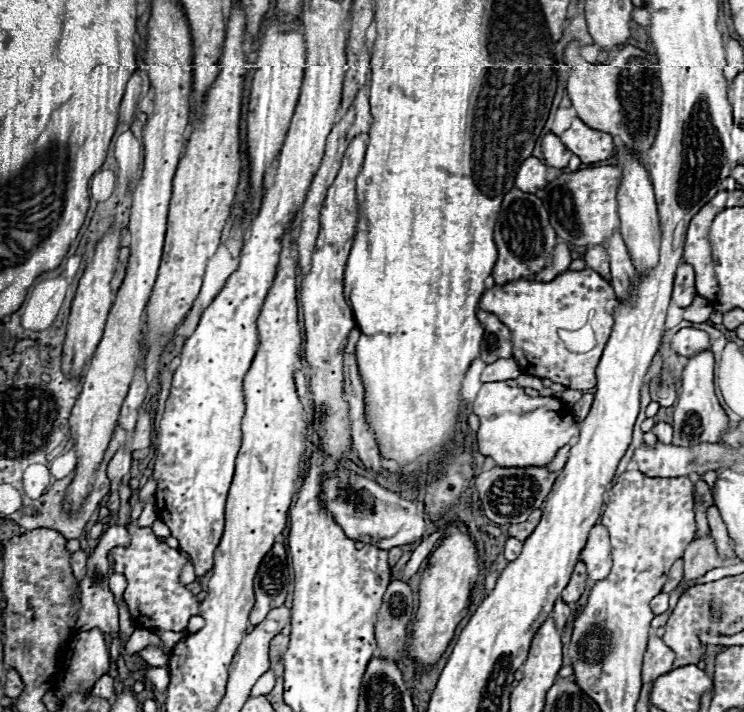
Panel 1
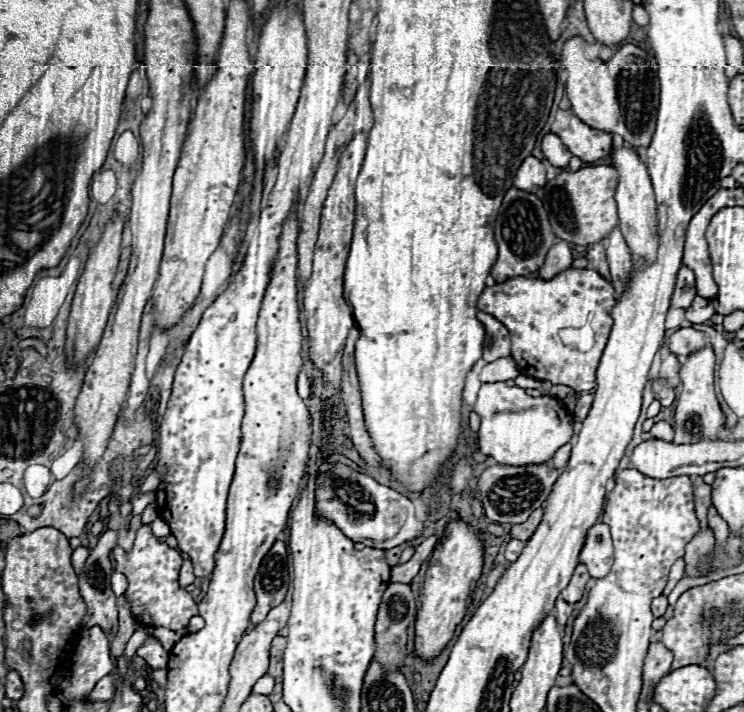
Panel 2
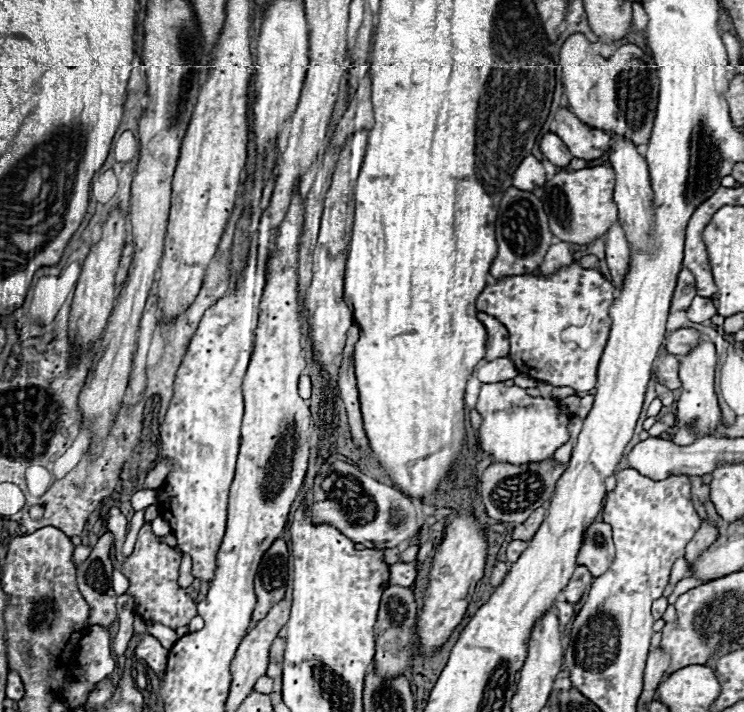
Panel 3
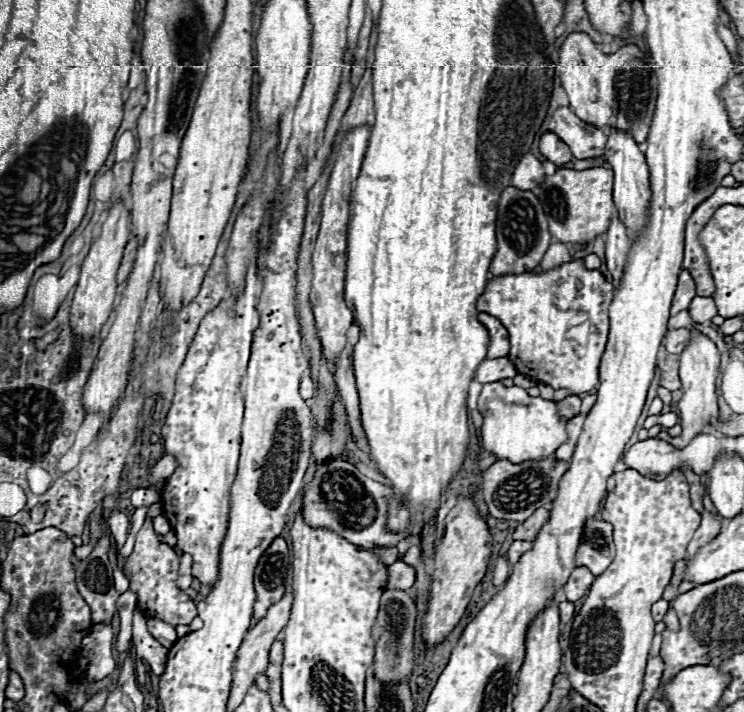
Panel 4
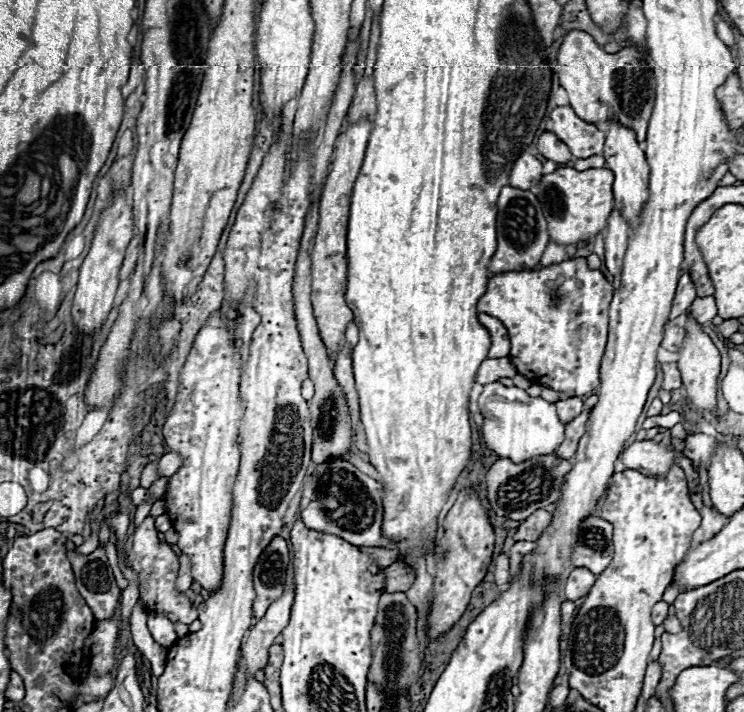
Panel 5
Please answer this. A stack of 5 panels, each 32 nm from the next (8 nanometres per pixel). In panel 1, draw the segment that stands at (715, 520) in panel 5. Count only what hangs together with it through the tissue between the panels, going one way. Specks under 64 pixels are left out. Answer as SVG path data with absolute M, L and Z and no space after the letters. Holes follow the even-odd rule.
M706 534L702 538L694 538L686 546L682 560L684 560L684 580L696 580L696 578L704 576L708 570L718 568L722 564L710 534Z

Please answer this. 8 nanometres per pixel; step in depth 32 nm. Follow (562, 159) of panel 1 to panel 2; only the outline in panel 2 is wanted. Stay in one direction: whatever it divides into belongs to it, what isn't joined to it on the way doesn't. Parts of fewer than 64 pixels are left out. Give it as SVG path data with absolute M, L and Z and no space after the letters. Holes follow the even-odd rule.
M546 134L542 138L542 152L544 152L544 158L556 168L566 168L572 158L568 148L562 144L562 140L556 134Z

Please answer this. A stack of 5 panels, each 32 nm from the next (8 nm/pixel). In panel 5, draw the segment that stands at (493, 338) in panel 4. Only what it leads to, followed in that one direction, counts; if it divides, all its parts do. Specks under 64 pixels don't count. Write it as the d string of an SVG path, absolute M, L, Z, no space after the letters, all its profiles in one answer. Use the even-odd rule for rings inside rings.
M480 314L478 318L488 328L490 336L492 336L492 346L490 346L488 358L504 358L504 356L508 356L510 340L508 340L508 332L506 332L504 324L500 320L494 320L492 316L486 316L486 314Z

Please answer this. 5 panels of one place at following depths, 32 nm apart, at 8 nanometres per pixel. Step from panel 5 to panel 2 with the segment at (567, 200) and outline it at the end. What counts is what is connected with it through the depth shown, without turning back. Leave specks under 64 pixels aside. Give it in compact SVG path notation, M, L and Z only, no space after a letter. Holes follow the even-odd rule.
M590 166L576 172L562 172L554 180L546 182L536 194L544 200L544 208L550 214L550 224L560 240L588 246L610 234L610 228L618 224L614 190L618 172L612 166Z

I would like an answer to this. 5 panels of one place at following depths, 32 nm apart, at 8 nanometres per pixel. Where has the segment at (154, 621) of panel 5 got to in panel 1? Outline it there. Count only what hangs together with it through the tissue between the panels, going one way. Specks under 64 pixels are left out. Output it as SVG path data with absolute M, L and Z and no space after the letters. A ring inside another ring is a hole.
M152 630L152 632L162 640L166 650L172 650L174 644L184 636L184 632L168 632L168 630Z

